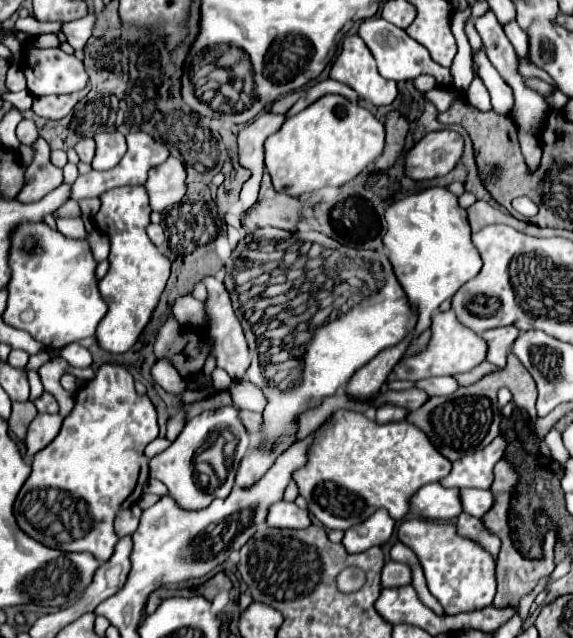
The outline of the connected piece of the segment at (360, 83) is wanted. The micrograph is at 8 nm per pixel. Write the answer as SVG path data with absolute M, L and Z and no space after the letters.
M359 35L345 37L341 55L331 67L331 79L355 89L361 99L373 105L391 105L397 97L397 85L379 75L375 59Z

